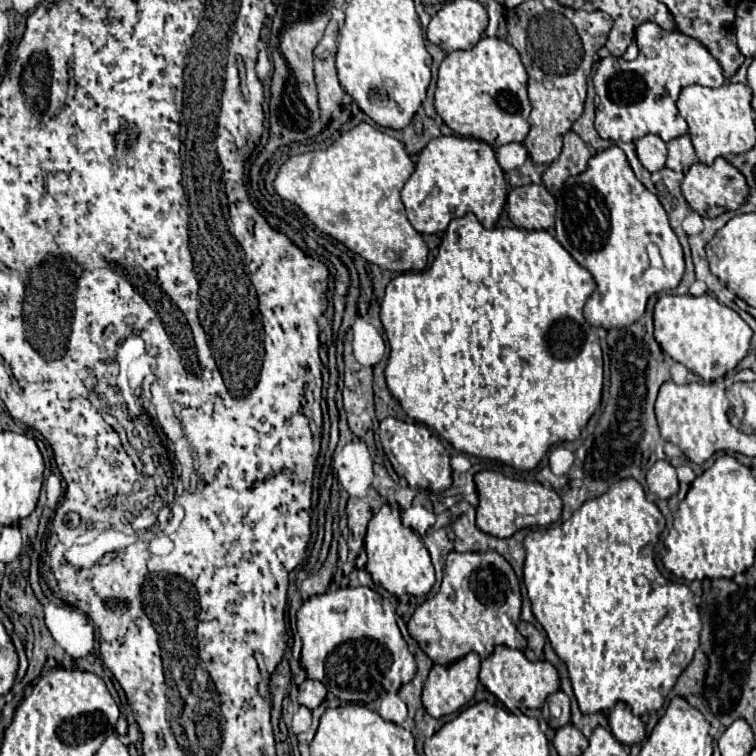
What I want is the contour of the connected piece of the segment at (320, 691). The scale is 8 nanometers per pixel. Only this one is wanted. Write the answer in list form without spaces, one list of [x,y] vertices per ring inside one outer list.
[[[304,680],[298,686],[298,702],[310,710],[318,708],[324,698],[326,698],[326,688],[318,680]]]

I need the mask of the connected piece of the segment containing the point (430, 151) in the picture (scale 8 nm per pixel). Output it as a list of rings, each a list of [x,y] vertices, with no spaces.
[[[456,136],[434,138],[420,152],[416,170],[402,188],[408,220],[420,234],[444,232],[452,218],[460,218],[468,212],[476,214],[484,228],[492,228],[506,204],[506,196],[504,170],[498,166],[492,146],[482,140]]]

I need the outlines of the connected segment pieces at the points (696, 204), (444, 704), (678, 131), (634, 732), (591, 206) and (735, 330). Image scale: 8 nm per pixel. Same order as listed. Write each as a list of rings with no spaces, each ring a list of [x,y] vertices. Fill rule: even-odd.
[[[716,158],[714,164],[710,166],[700,162],[690,166],[690,170],[684,174],[682,180],[682,194],[694,212],[706,218],[714,218],[720,212],[738,210],[748,200],[748,184],[746,178],[740,174],[740,170],[734,168],[726,158]]]
[[[470,652],[448,666],[434,664],[422,692],[426,712],[440,718],[462,708],[476,692],[478,672],[480,656],[476,652]]]
[[[654,22],[638,26],[636,42],[640,54],[634,62],[608,56],[600,60],[592,78],[596,92],[596,132],[614,142],[634,142],[646,134],[656,134],[664,142],[684,136],[688,124],[678,114],[676,100],[684,86],[700,84],[718,88],[724,84],[720,64],[702,42],[682,32],[666,32]]]
[[[618,702],[614,706],[614,710],[608,716],[608,724],[612,734],[626,746],[638,744],[644,740],[646,732],[644,732],[644,722],[632,714],[630,706],[626,702]]]
[[[618,146],[594,154],[582,174],[564,182],[556,200],[556,240],[592,274],[596,282],[596,290],[584,306],[584,318],[592,326],[602,326],[606,330],[628,326],[644,314],[652,294],[674,290],[678,286],[684,274],[682,246],[668,224],[664,206],[634,176],[626,154]],[[650,242],[654,242],[662,252],[666,286],[658,286],[644,274],[650,266],[646,254]]]
[[[662,294],[654,304],[654,338],[672,360],[684,364],[704,380],[716,380],[734,370],[746,356],[752,328],[738,316],[738,312],[720,304],[712,294]]]

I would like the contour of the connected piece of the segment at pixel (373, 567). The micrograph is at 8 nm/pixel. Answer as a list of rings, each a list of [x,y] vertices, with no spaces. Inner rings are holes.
[[[384,504],[380,508],[380,512],[374,514],[374,518],[368,524],[364,546],[366,554],[368,554],[366,570],[370,572],[372,580],[376,584],[380,584],[384,590],[388,590],[390,594],[424,596],[434,586],[434,582],[436,582],[434,566],[430,562],[430,554],[428,554],[426,546],[422,544],[422,538],[414,530],[402,526],[400,512],[392,510],[392,506]]]

